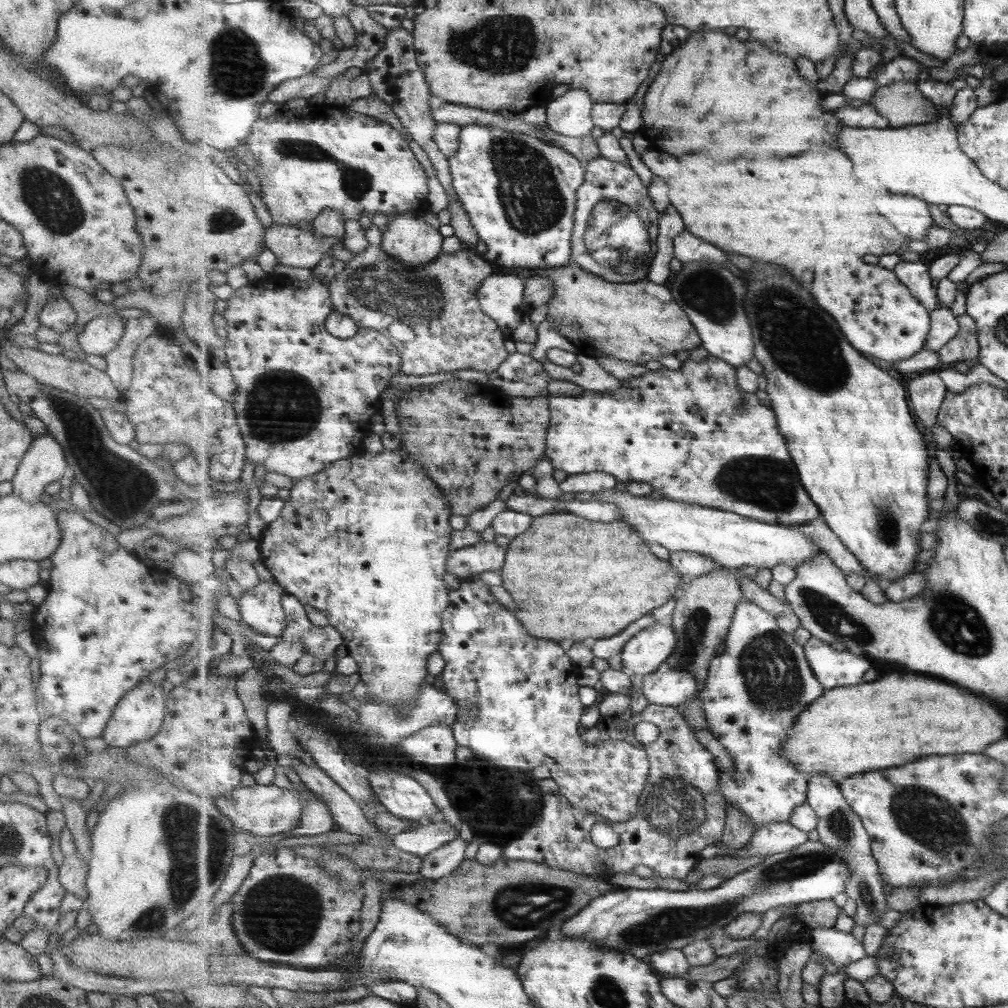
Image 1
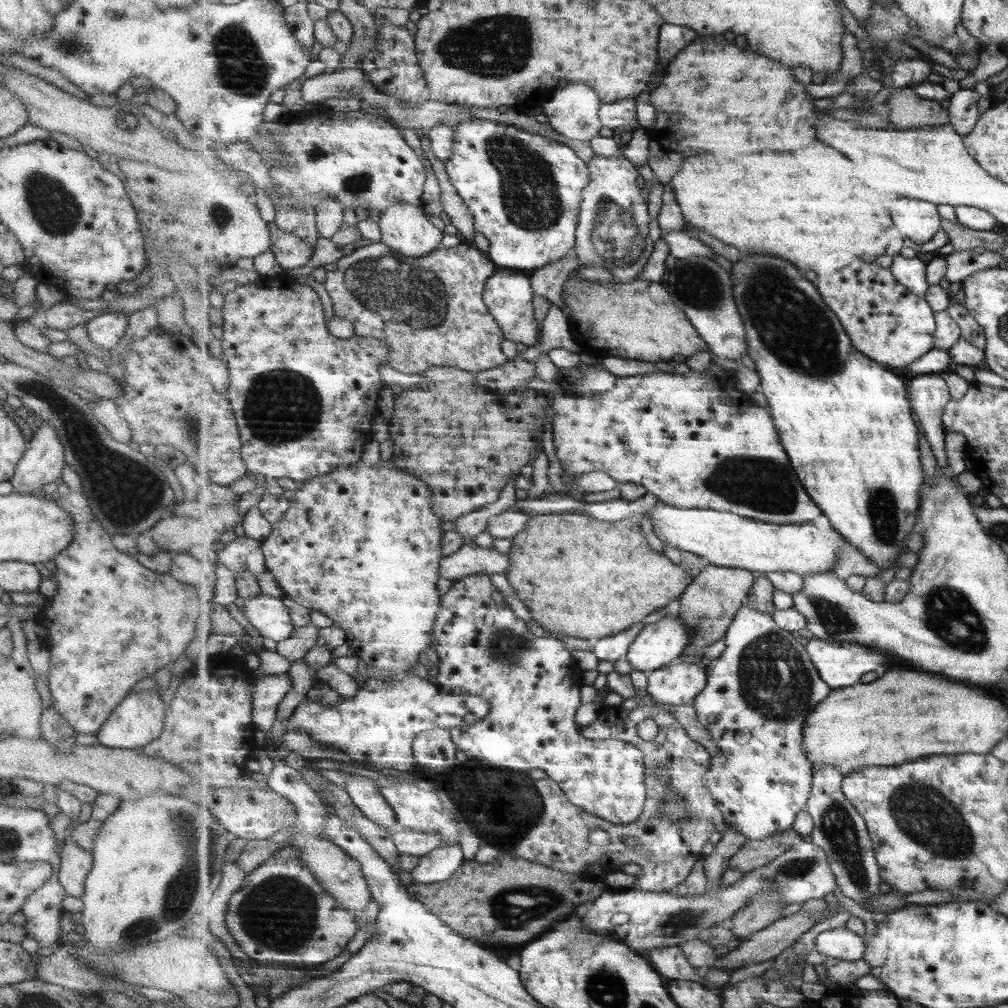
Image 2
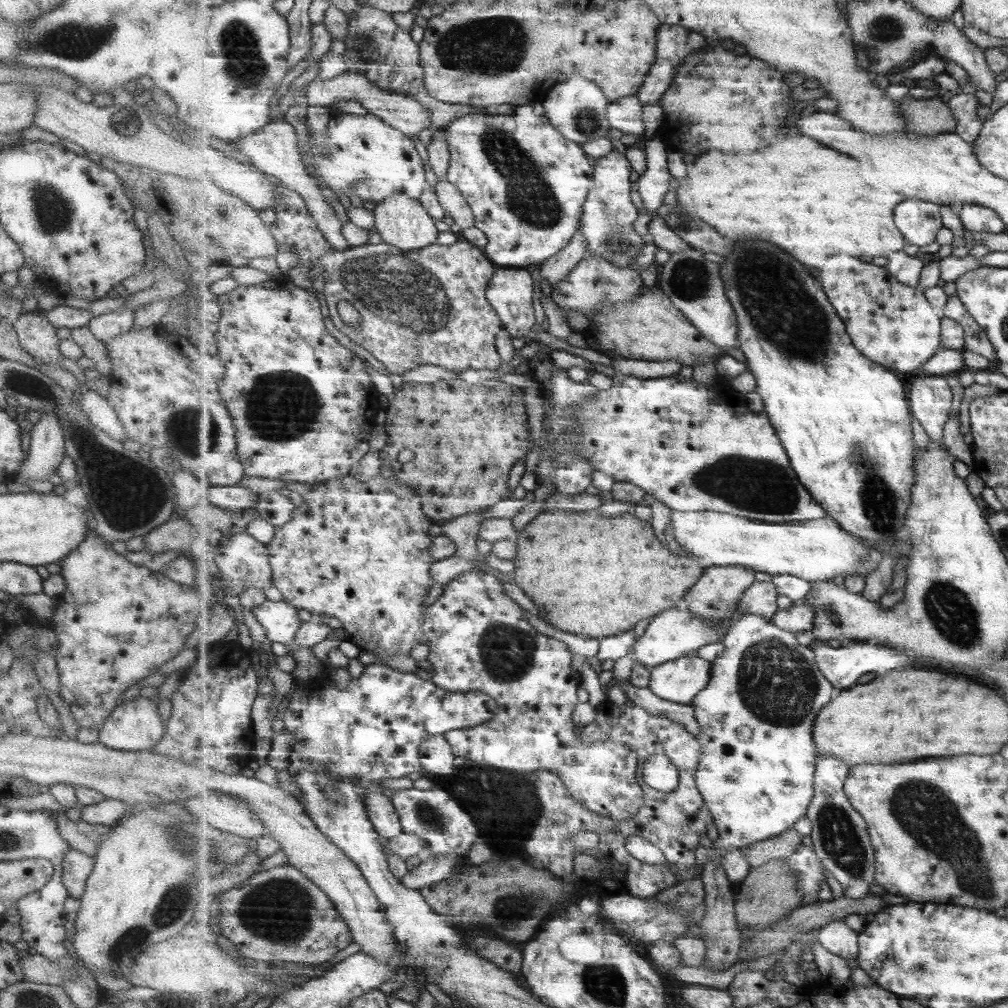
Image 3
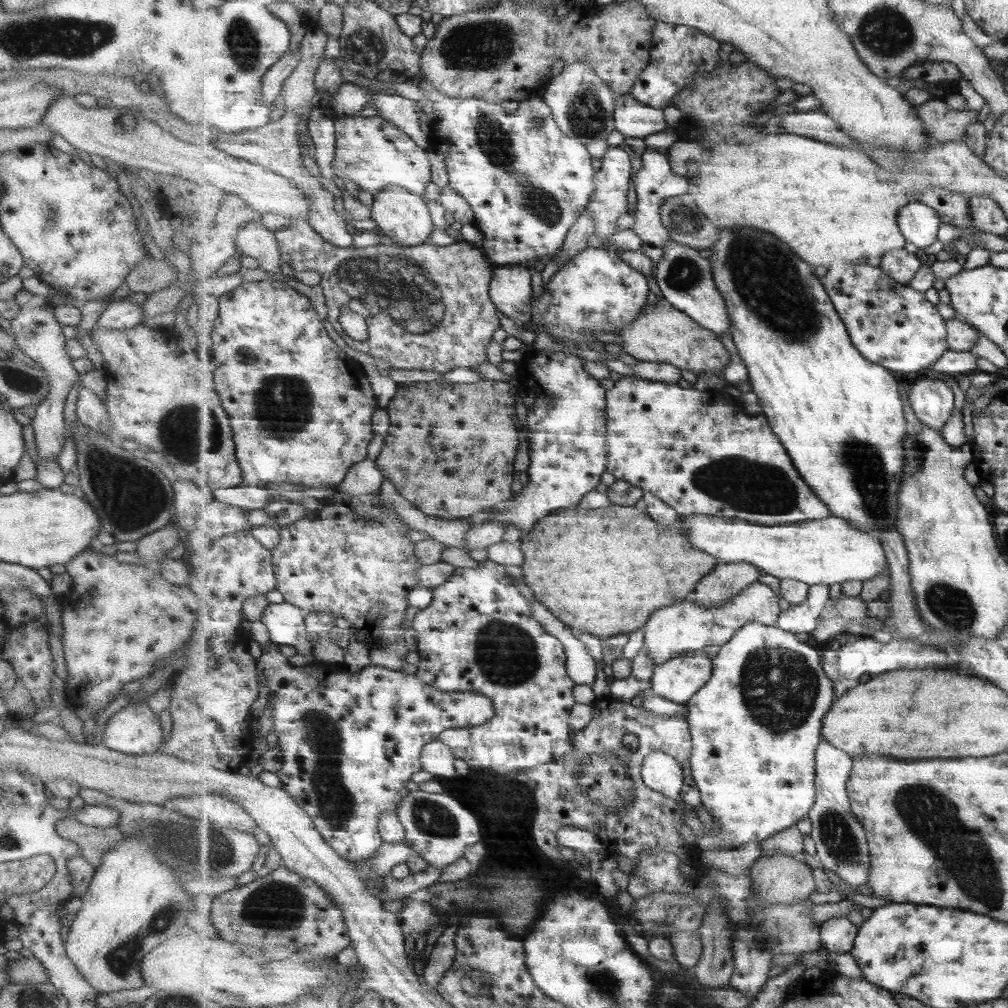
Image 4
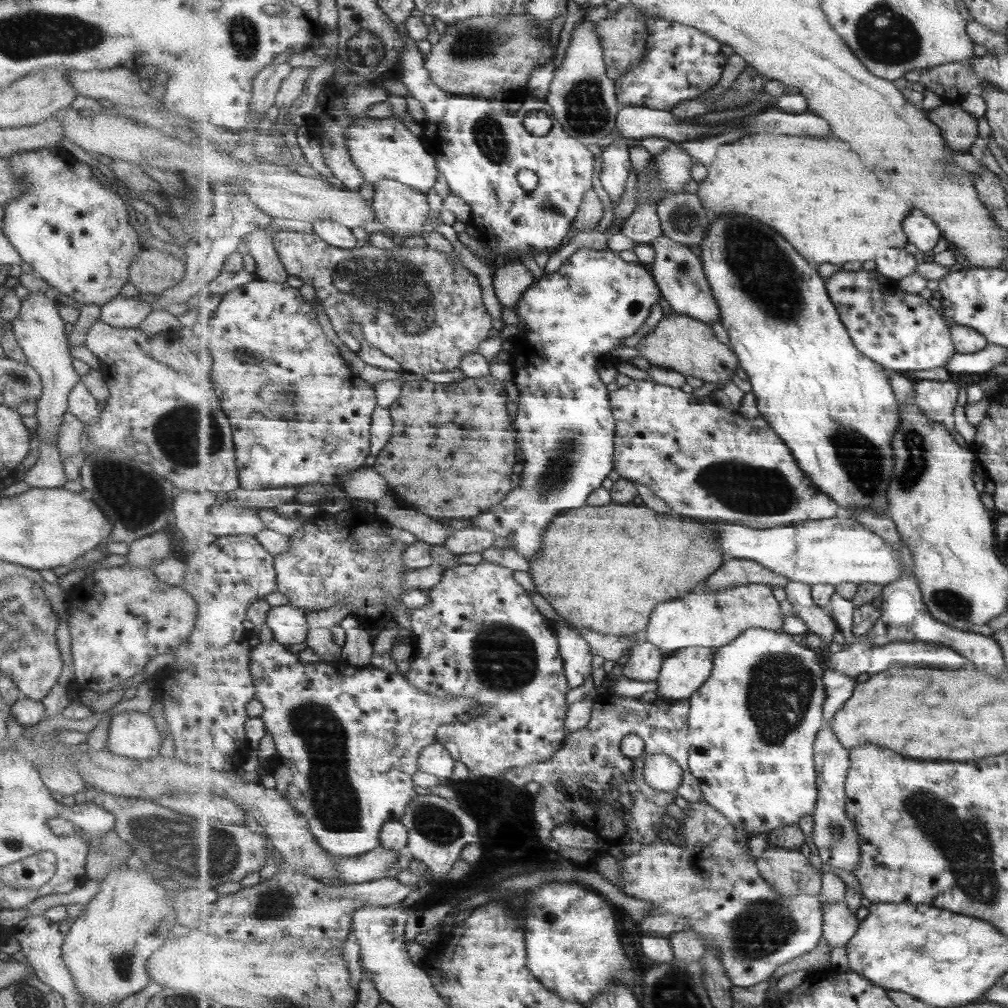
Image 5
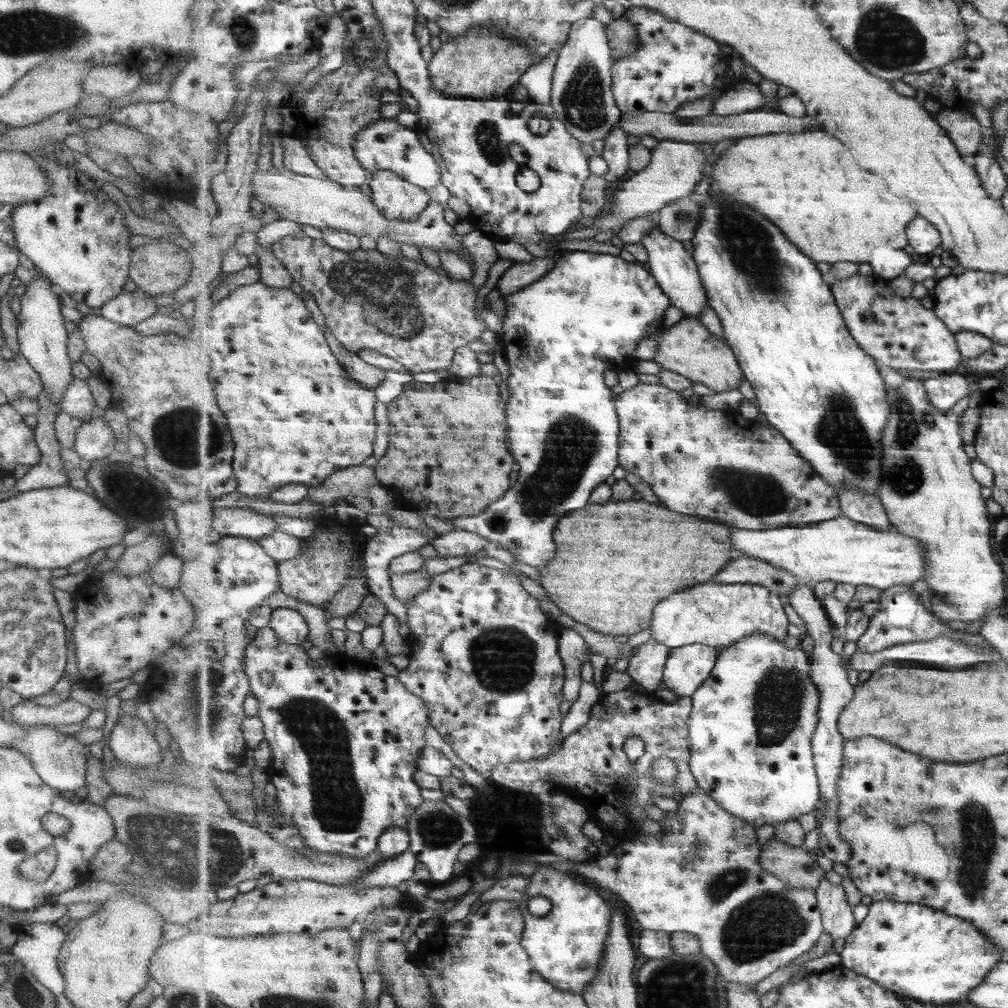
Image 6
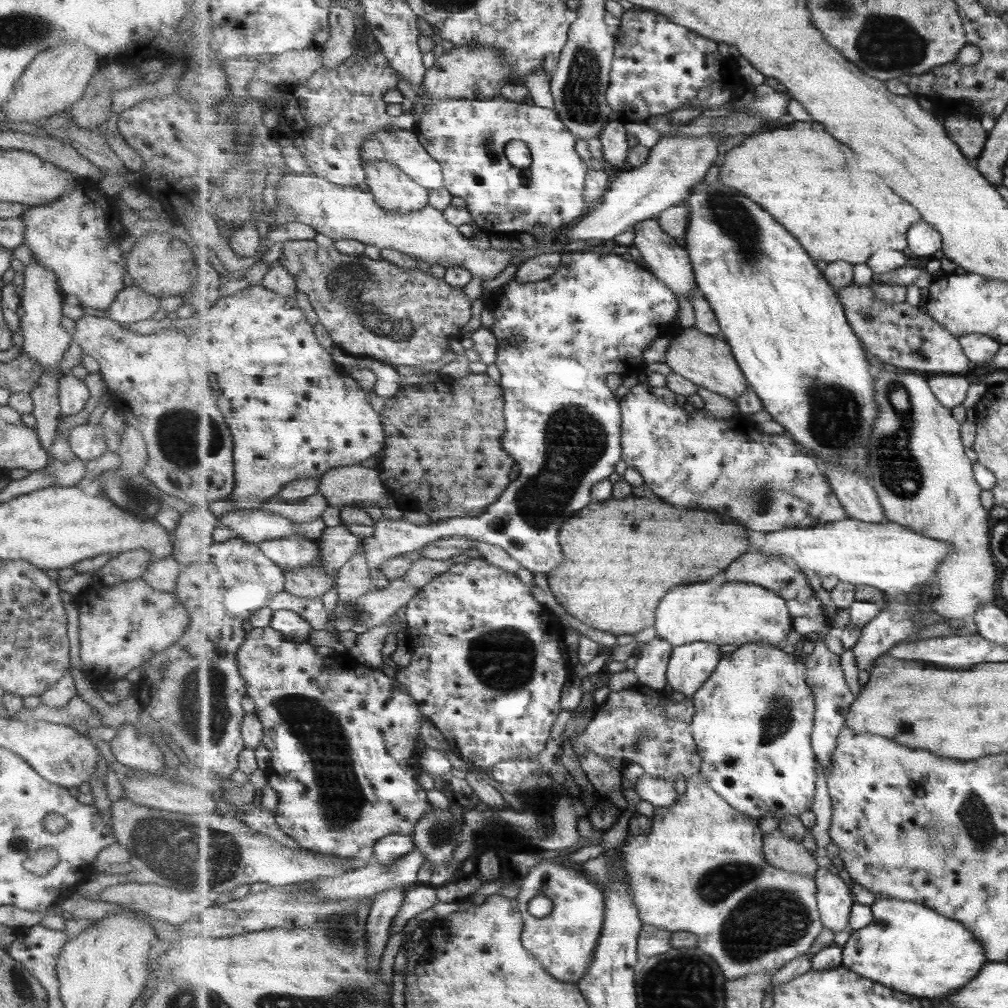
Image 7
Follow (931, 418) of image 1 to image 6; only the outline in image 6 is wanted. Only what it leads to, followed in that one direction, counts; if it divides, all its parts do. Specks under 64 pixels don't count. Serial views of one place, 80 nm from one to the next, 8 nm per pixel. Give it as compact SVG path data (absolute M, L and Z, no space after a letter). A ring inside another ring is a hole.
M942 374L941 378L924 380L930 403L941 412L950 412L951 408L965 396L969 396L969 382L963 375Z

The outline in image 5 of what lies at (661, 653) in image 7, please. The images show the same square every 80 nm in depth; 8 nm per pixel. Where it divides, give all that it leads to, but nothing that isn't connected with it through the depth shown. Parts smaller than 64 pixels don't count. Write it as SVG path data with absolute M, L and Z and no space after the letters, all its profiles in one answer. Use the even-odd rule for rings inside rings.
M651 641L631 649L630 659L624 665L623 675L638 682L657 682L661 676L665 657Z

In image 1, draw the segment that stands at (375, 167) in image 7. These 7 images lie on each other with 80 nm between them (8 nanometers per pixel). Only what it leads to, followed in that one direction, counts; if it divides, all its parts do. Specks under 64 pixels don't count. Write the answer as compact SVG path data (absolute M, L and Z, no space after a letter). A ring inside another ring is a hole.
M397 213L391 216L392 221L384 231L382 248L389 257L394 258L396 264L402 263L408 268L431 265L442 255L445 236L437 228L421 220L420 213Z

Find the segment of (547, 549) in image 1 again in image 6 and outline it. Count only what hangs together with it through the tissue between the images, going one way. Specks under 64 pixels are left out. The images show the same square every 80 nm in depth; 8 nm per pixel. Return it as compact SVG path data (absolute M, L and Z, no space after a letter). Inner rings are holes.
M642 499L611 500L605 504L590 502L584 509L573 512L571 516L564 516L556 524L554 528L556 553L548 566L538 568L540 583L549 598L577 622L616 638L623 635L630 637L650 628L654 622L655 607L661 600L691 586L709 582L735 558L737 552L734 546L731 548L732 540L729 538L731 533L731 527L723 523L701 516L673 512L664 505L651 504Z

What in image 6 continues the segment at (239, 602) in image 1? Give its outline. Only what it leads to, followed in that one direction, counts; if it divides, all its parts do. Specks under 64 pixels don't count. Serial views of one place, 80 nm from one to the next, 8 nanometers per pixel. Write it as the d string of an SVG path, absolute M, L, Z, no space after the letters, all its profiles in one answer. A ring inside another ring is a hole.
M292 608L274 609L270 627L274 628L278 637L287 644L302 645L309 640L311 632L305 617Z

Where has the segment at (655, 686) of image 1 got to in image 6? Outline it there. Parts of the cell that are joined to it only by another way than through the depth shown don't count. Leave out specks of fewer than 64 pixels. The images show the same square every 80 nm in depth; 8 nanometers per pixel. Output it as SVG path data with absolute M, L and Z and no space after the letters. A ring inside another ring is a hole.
M703 643L672 649L664 672L664 686L677 698L693 697L714 672L720 650Z

